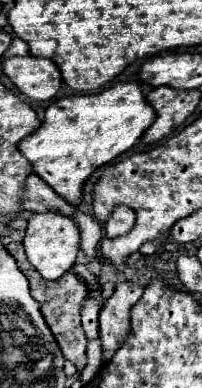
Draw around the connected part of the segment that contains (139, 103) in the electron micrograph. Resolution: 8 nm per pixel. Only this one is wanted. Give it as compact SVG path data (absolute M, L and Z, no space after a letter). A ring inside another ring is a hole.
M137 79L115 83L97 95L69 95L47 107L37 133L19 143L33 171L63 199L77 205L85 179L101 165L125 153L155 123L155 109L147 103Z

